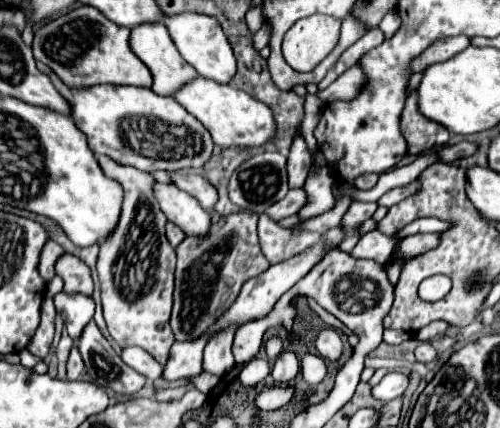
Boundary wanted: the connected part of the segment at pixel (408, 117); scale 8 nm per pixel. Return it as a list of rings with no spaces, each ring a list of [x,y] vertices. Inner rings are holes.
[[[415,91],[407,97],[405,107],[403,107],[401,135],[405,135],[405,141],[409,143],[409,155],[417,155],[423,151],[443,147],[451,137],[449,131],[445,131],[437,123],[429,123],[429,119],[425,119],[417,111],[417,93]]]

